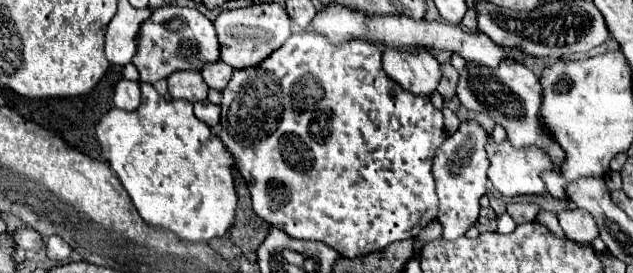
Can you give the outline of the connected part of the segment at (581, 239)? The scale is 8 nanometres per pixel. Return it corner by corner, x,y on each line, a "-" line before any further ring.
566,209
562,213
558,213
558,221
560,227
566,235
566,239
578,243
578,245
588,245
598,237
598,227
596,221
592,219
592,215
588,211
582,209

